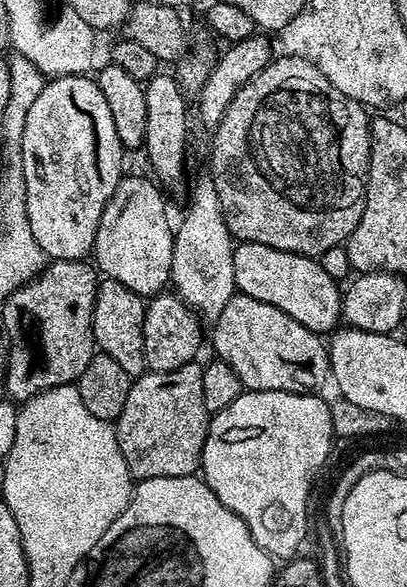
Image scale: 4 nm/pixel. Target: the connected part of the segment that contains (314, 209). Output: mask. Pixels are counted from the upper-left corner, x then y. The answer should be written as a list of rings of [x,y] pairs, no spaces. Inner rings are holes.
[[[286,54],[280,58],[272,58],[267,67],[253,76],[239,90],[237,97],[233,97],[233,101],[229,101],[218,127],[213,131],[215,140],[211,143],[211,181],[209,183],[217,191],[225,223],[229,233],[236,240],[269,245],[285,253],[318,257],[321,253],[325,253],[325,249],[344,246],[348,237],[353,233],[353,229],[357,229],[357,223],[361,221],[361,213],[365,209],[365,197],[367,196],[367,174],[371,164],[371,119],[367,107],[345,96],[339,89],[335,89],[321,69],[309,60],[298,59],[297,56]]]

